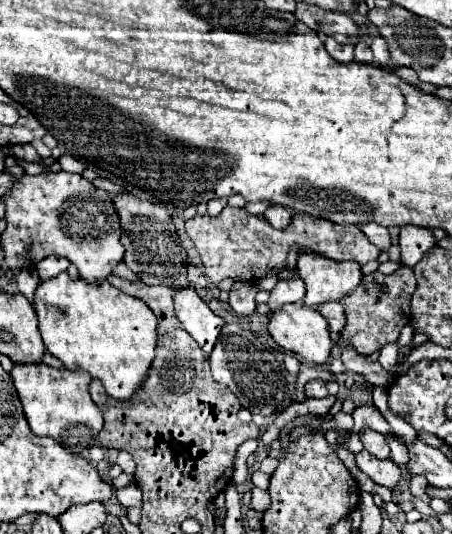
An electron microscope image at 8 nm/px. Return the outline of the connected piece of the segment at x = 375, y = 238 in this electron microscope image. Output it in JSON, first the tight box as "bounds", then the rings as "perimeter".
{"bounds":[360,223,390,251],"perimeter":[[[366,223],[360,227],[362,233],[370,239],[370,243],[374,243],[380,251],[386,251],[390,249],[390,233],[386,227],[378,227],[378,223]]]}

